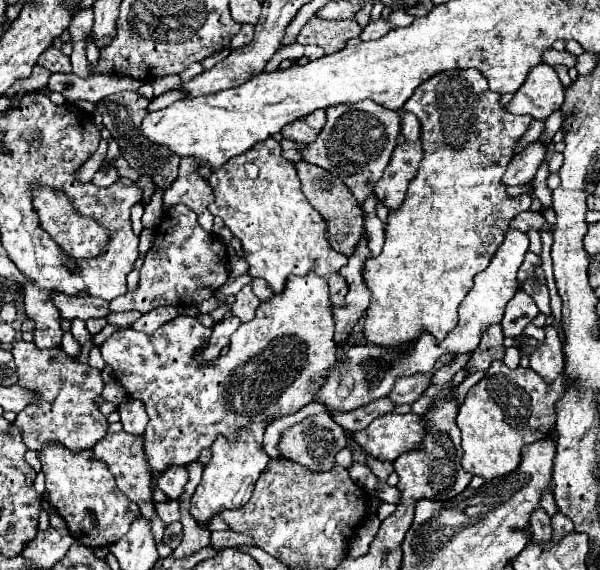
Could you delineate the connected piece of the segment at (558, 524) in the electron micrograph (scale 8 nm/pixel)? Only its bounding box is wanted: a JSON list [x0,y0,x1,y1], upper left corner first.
[552,512,574,542]

